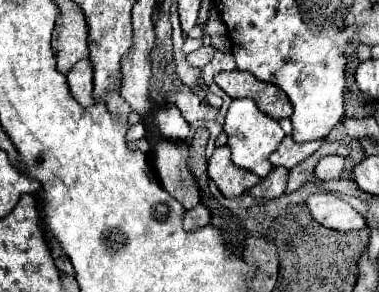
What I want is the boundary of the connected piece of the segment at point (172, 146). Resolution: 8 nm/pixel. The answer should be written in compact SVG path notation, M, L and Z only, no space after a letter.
M160 139L158 143L154 143L154 155L162 187L176 201L180 201L186 211L194 209L200 201L200 195L192 173L186 169L188 145L184 141Z

